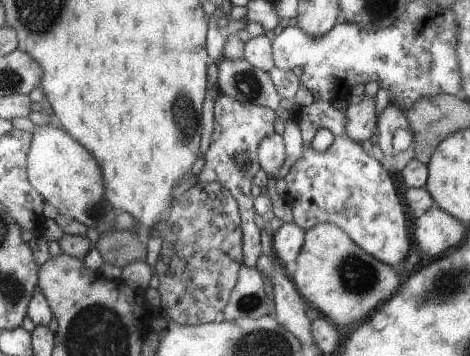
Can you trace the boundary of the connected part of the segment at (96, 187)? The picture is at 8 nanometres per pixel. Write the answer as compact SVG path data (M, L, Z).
M52 124L37 126L33 132L33 146L29 155L29 176L38 191L60 213L87 228L92 227L100 234L111 232L115 226L115 219L122 211L113 208L105 198L105 180L97 158L92 157L92 152L76 139L72 139L67 129L63 126L56 127Z

